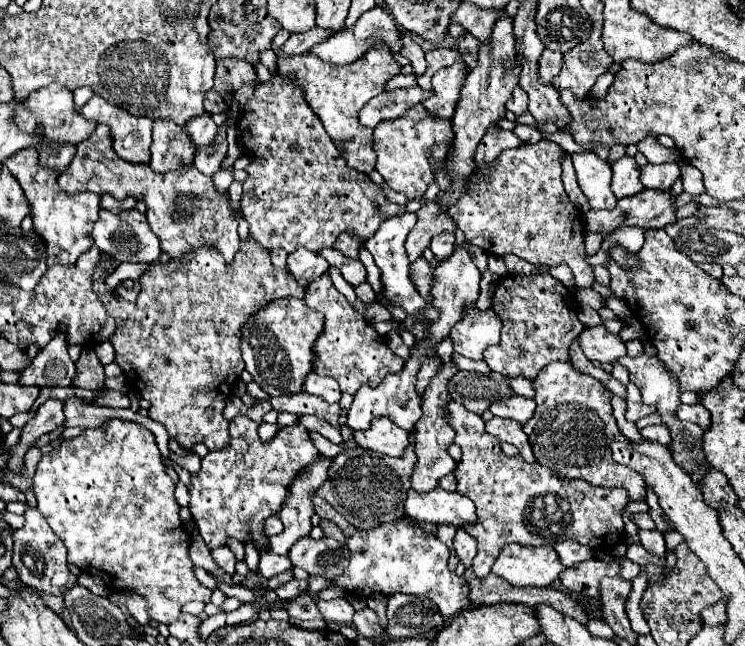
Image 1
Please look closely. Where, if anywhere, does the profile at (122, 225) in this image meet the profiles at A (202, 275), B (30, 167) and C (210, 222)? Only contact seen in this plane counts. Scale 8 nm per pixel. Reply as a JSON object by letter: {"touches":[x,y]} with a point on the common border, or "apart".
{"A":{"touches":[110,256]},"B":{"touches":[93,226]},"C":{"touches":[153,232]}}

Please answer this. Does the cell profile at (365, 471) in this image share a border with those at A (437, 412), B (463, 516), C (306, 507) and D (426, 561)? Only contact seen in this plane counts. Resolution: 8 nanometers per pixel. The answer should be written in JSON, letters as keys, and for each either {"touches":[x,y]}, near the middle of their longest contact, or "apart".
{"A":{"touches":[416,458]},"B":{"touches":[404,499]},"C":{"touches":[323,482]},"D":{"touches":[378,525]}}

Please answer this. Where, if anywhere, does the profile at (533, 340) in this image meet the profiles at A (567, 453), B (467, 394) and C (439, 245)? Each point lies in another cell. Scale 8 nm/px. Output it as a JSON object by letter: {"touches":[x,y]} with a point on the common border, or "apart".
{"A":{"touches":[548,364]},"B":{"touches":[500,374]},"C":"apart"}

